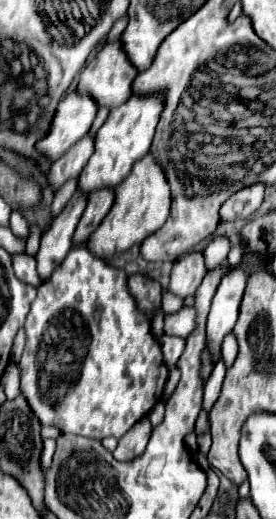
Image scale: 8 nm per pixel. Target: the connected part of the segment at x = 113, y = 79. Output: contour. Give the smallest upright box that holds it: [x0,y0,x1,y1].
[78,40,138,108]

